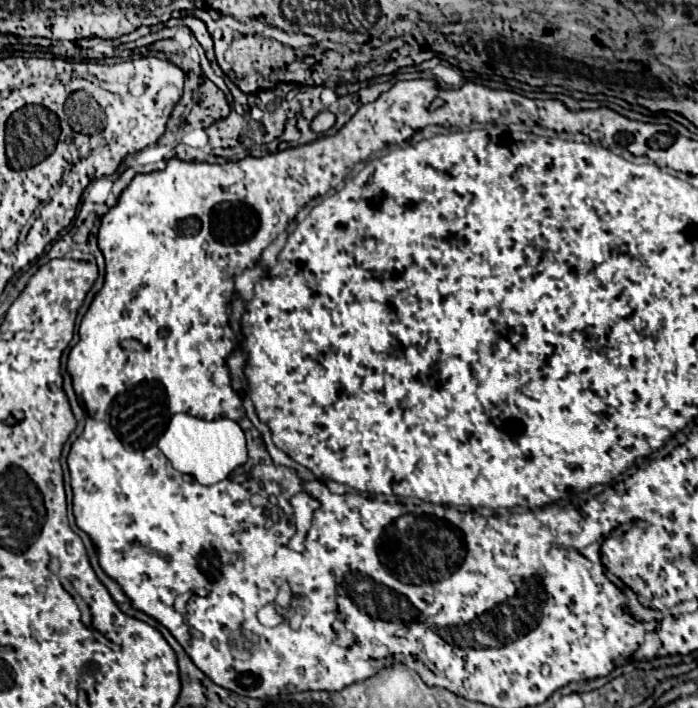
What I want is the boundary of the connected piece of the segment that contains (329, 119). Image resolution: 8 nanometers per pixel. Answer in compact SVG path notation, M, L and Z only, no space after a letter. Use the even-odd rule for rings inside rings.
M326 109L326 111L320 111L320 113L312 119L312 131L316 131L316 133L326 133L326 131L334 125L334 121L336 121L334 113L330 113L328 109Z

